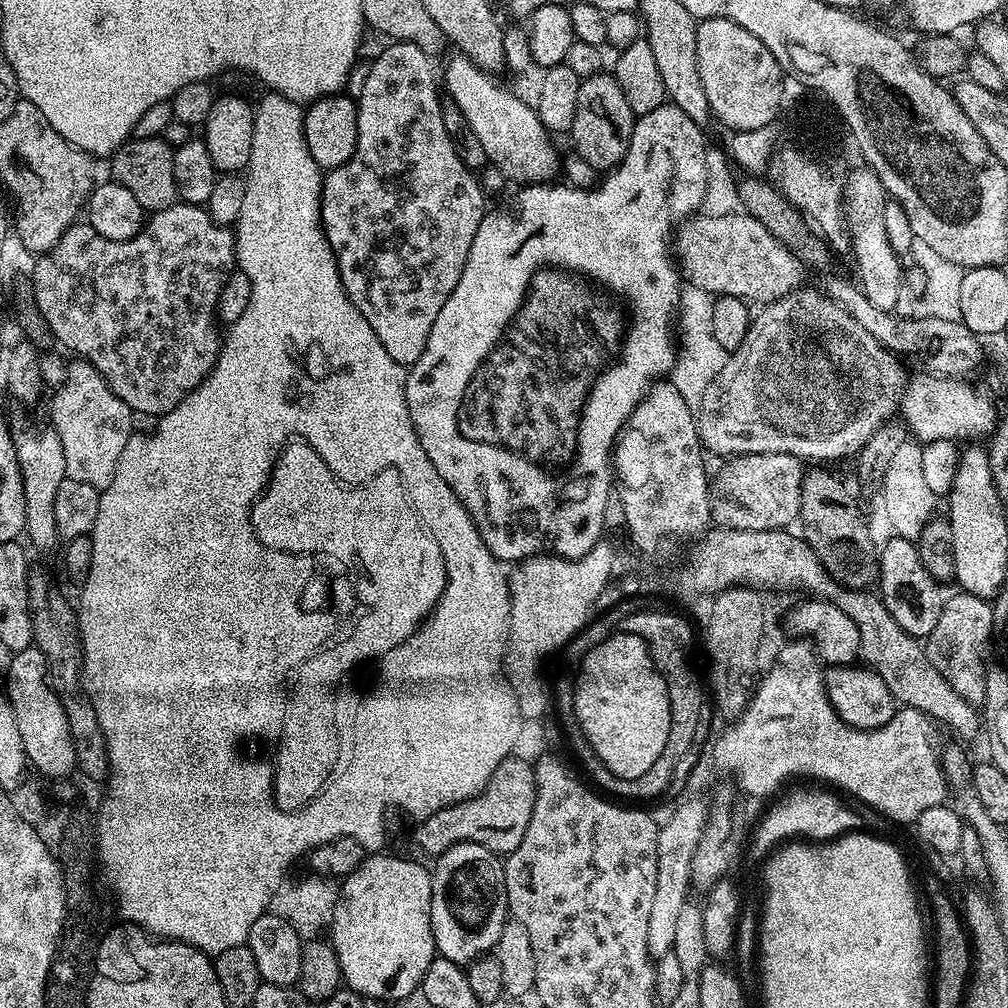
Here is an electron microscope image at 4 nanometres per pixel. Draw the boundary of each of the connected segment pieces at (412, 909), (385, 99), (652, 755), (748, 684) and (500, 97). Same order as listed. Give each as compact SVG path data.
M385 854L365 855L359 866L339 885L330 925L330 943L337 954L343 983L359 996L372 1000L404 1000L419 989L430 962L438 953L432 933L432 874L416 860Z
M409 40L392 42L387 46L389 48L382 49L377 54L376 61L369 66L368 73L364 76L364 85L360 88L360 96L358 95L356 105L358 138L354 154L345 164L331 169L324 176L324 189L320 191L320 222L324 226L324 233L336 256L338 274L342 278L342 286L350 302L354 302L362 318L370 322L370 330L378 334L378 342L386 346L386 354L390 354L394 362L411 366L414 362L418 362L422 350L426 350L426 338L430 338L434 318L438 318L438 310L446 306L446 298L450 298L454 286L458 286L458 278L462 278L462 270L466 266L466 258L470 254L474 234L478 234L478 226L484 220L486 207L484 208L484 192L480 189L479 182L476 181L477 173L467 168L462 158L458 158L458 150L444 125L444 115L440 109L442 96L438 91L438 76L437 73L436 76L432 73L433 57L426 55L417 44L412 44Z
M619 630L613 631L598 646L594 646L592 650L582 656L580 668L581 672L575 673L575 692L574 692L574 710L576 711L576 722L580 733L587 738L590 746L594 750L594 754L604 763L606 768L612 771L622 779L641 778L642 774L649 770L650 766L654 766L654 762L658 762L658 758L662 754L662 750L666 750L666 738L670 738L670 722L672 721L672 707L670 706L671 694L667 692L667 682L665 676L656 667L656 663L652 660L651 651L647 646L647 642L638 634L626 633Z
M737 586L715 593L708 608L708 625L704 628L704 648L708 651L708 660L712 663L712 688L716 691L716 700L728 718L739 717L748 707L750 693L757 679L756 659L760 656L760 639L764 636L764 600L754 588Z
M453 55L444 68L444 76L442 72L443 91L447 99L462 110L474 138L482 142L482 150L486 150L489 161L493 165L496 163L502 175L517 180L520 186L555 181L561 171L562 160L556 157L553 137L542 126L536 110L520 102L507 83L499 84L493 73L479 68L470 57Z

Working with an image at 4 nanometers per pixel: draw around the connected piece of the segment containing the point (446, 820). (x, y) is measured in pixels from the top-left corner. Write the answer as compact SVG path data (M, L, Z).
M509 758L494 770L490 782L476 796L423 817L416 828L416 844L439 858L455 844L477 844L497 854L513 852L526 834L536 797L536 773L531 763Z

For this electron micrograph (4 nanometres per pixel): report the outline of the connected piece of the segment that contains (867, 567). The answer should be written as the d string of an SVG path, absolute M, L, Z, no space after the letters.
M812 466L805 471L802 482L802 506L800 507L800 518L798 521L799 531L802 538L807 542L814 554L822 562L822 566L846 588L858 588L868 590L877 583L880 575L880 561L877 556L878 544L872 541L872 532L868 529L868 520L860 509L858 501L852 497L852 492L832 472L827 472L827 467Z

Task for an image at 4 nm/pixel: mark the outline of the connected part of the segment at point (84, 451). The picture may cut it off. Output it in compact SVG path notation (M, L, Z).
M73 359L67 365L65 382L52 395L51 427L55 428L62 442L62 454L66 454L66 477L74 482L86 482L86 486L103 489L110 486L116 473L118 458L126 450L126 442L134 434L134 413L110 390L110 386L98 374L88 360Z

